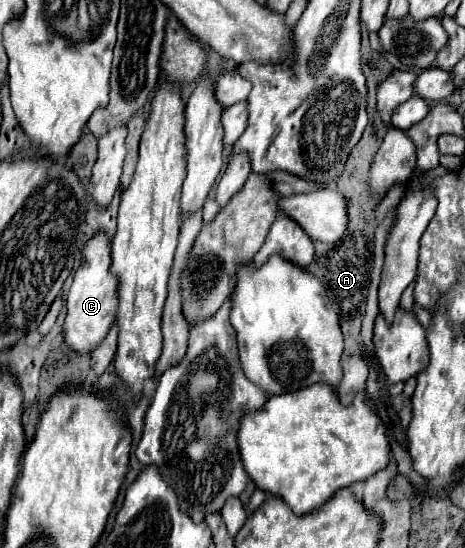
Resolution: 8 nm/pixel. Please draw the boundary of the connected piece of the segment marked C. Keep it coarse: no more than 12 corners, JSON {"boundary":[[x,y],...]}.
{"boundary":[[98,232],[66,296],[64,342],[92,352],[116,316],[118,280]]}

